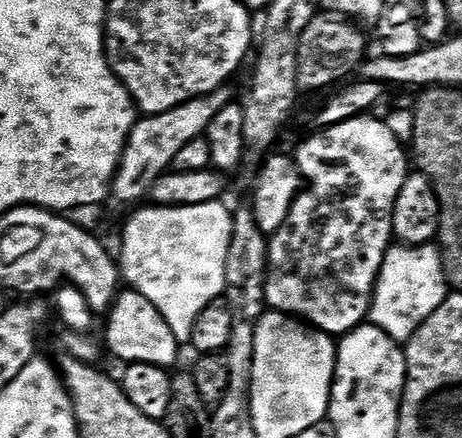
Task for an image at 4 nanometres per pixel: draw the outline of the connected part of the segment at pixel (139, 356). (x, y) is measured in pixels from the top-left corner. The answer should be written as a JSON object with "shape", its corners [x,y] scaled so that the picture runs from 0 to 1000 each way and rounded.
{"shape":[[[281,658],[260,660],[258,678],[240,696],[229,719],[232,733],[232,790],[249,817],[260,817],[266,831],[303,826],[305,831],[331,831],[370,840],[370,833],[387,817],[392,785],[383,767],[374,767],[374,749],[357,740],[357,721],[305,676],[305,667]]]}

